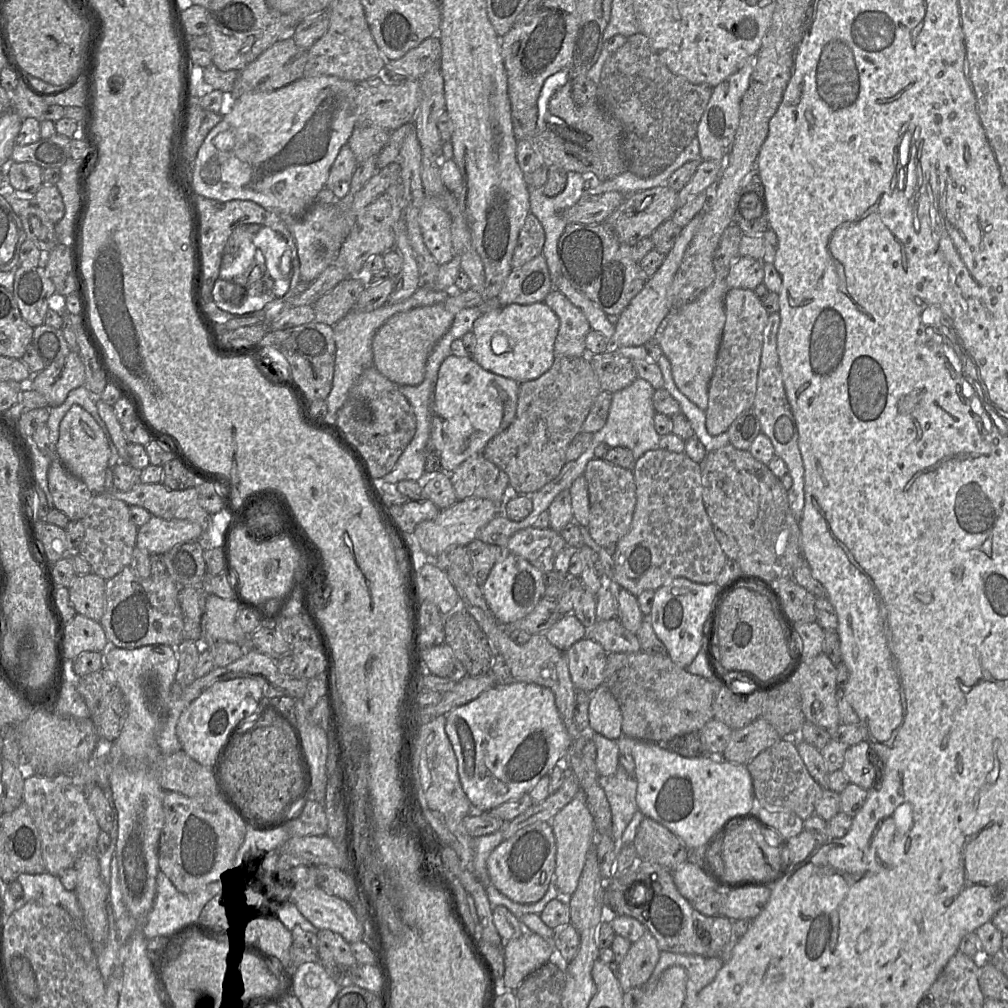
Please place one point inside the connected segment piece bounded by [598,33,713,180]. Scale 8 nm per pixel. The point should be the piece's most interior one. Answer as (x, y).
(658, 111)

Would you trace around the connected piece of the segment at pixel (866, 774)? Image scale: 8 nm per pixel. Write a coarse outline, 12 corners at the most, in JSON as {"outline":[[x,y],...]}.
{"outline":[[867,741],[847,748],[841,770],[866,791],[879,777]]}

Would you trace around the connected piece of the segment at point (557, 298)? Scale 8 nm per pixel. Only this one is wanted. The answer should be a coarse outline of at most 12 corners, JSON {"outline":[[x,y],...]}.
{"outline":[[555,288],[544,303],[559,319],[555,356],[587,356],[591,327]]}

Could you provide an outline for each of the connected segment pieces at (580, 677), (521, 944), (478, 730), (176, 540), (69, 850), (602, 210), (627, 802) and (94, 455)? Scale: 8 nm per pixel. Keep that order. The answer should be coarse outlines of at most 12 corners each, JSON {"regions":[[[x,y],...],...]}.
{"regions":[[[585,636],[564,654],[576,689],[604,684],[607,653]],[[529,931],[503,941],[504,983],[517,990],[550,961],[551,944]],[[496,684],[445,715],[461,786],[486,812],[571,745],[553,692]],[[152,515],[138,527],[136,547],[163,555],[201,539],[196,522]],[[70,774],[26,778],[23,803],[46,872],[59,876],[101,829]],[[618,191],[583,195],[566,223],[597,224],[624,201]],[[619,765],[599,777],[620,841],[638,810],[637,781]],[[81,406],[61,420],[57,457],[93,494],[111,451]]]}

